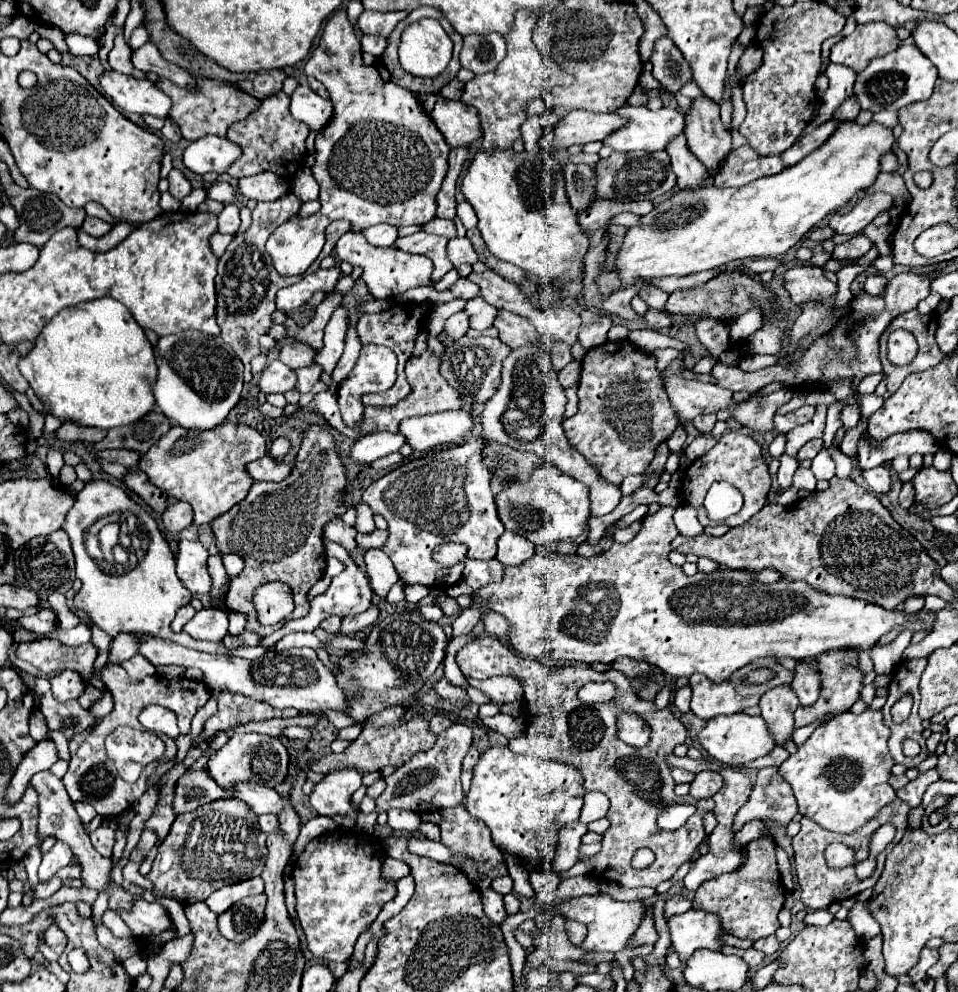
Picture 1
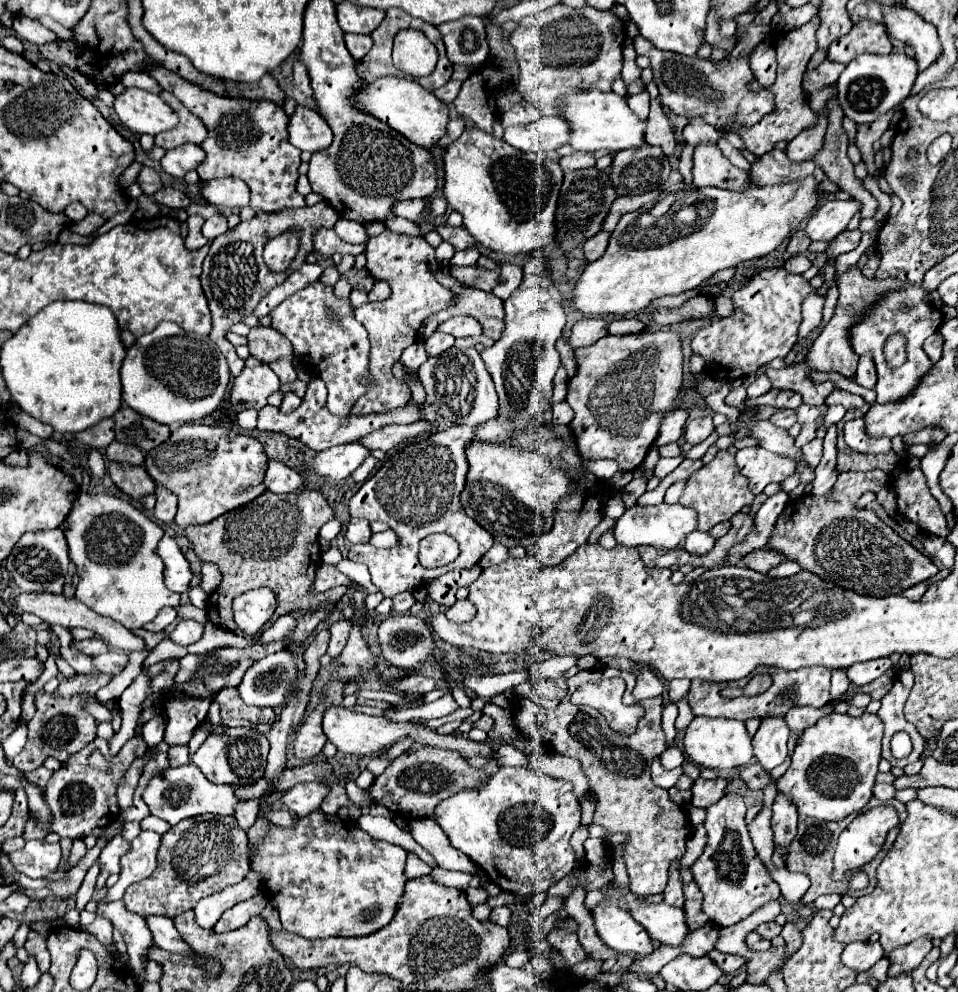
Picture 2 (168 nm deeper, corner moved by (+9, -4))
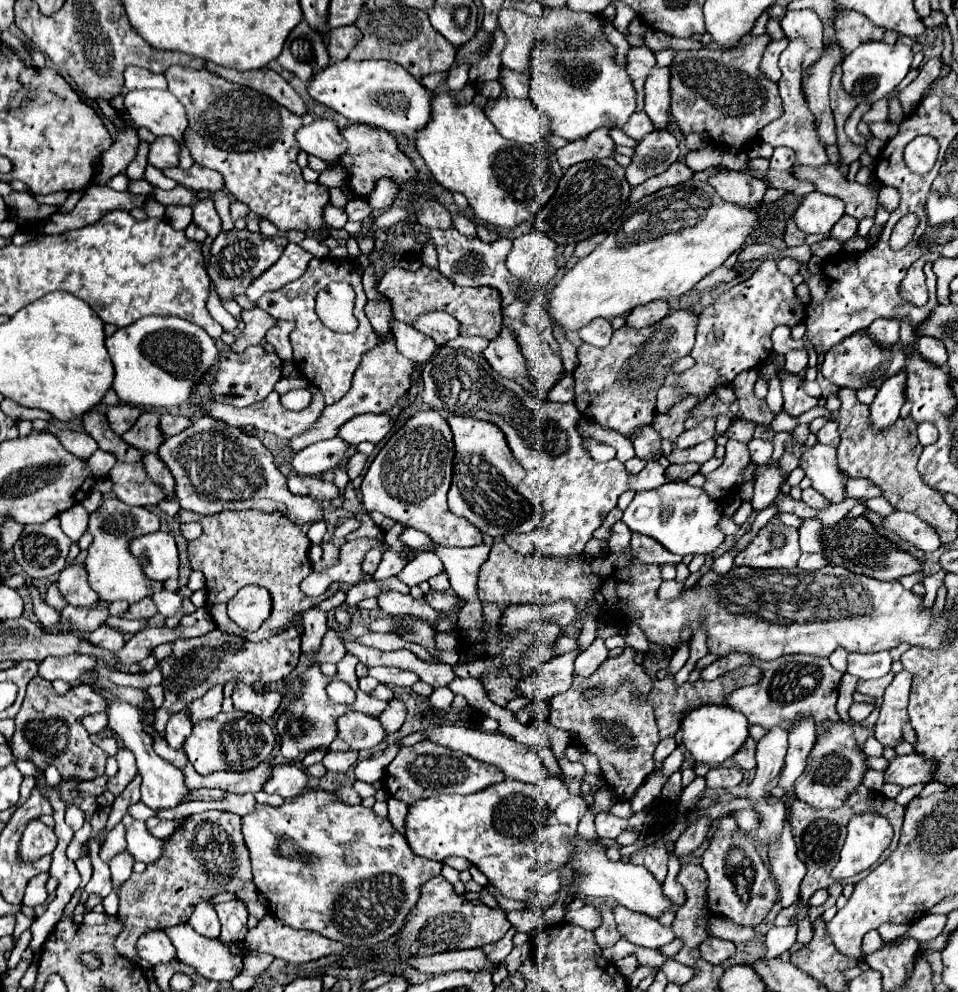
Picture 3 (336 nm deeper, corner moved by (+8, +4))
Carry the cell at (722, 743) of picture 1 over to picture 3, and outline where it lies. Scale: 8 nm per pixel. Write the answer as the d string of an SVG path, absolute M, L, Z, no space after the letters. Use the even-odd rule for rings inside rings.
M707 704L691 710L683 718L681 730L683 730L683 744L691 752L691 756L697 762L703 762L709 766L719 766L725 760L733 758L749 738L747 718L729 706L717 706L717 704Z

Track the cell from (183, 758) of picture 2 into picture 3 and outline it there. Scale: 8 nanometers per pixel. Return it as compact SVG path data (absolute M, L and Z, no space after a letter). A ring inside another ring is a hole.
M185 710L177 712L175 716L171 716L169 724L167 724L167 730L165 730L165 740L167 744L173 748L173 750L181 750L187 736L191 734L191 724L189 724L189 718L185 716Z

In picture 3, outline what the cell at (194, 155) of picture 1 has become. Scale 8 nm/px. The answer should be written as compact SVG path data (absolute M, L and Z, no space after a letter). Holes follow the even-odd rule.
M161 136L149 146L147 162L151 162L155 168L161 168L161 170L173 168L173 166L179 166L179 152L181 152L181 144L175 138Z

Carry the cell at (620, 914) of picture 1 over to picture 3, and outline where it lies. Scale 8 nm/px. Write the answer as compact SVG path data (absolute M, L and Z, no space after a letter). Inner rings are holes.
M615 906L613 916L619 934L633 944L661 948L675 938L669 926L661 926L659 920L649 920L649 916L641 916L639 912L629 912L629 908Z

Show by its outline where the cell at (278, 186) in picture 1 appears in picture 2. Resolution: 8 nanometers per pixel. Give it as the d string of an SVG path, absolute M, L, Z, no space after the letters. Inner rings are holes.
M216 178L200 184L202 198L216 206L238 206L244 208L250 202L248 186L236 178Z

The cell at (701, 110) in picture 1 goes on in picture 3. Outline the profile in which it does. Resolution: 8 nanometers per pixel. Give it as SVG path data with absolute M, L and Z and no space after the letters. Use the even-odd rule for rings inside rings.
M717 168L717 174L711 174L707 182L717 190L719 196L733 200L745 208L759 206L767 190L767 184L763 180L753 178L749 172L729 168Z

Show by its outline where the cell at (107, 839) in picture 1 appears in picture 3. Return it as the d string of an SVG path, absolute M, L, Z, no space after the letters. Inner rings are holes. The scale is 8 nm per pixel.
M131 816L123 818L125 824L125 838L127 838L127 852L135 858L135 862L153 862L163 852L163 842L149 836L145 832L145 822L133 820Z

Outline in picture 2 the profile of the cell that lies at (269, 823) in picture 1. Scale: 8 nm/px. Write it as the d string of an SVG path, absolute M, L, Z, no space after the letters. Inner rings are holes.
M248 800L248 802L240 802L236 804L236 812L234 812L234 818L238 822L240 828L248 830L254 822L256 822L256 812L258 812L258 800Z

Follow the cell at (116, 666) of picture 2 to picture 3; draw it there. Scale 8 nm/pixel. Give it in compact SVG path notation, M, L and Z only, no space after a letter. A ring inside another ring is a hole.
M69 654L69 656L49 656L49 660L43 660L39 664L39 674L53 682L57 678L65 680L65 682L75 682L77 676L81 676L83 672L87 672L89 668L95 668L99 664L97 656L87 656L87 654Z

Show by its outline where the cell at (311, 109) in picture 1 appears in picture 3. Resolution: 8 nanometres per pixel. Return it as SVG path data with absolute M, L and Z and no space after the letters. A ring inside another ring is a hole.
M315 118L309 126L301 126L295 136L303 152L319 156L327 164L335 162L347 150L347 144L339 136L337 124L327 118Z

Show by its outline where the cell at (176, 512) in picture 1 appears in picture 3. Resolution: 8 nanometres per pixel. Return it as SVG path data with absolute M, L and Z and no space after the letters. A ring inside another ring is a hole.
M143 454L143 466L145 466L147 476L165 494L165 500L175 500L175 480L173 480L169 468L165 468L165 464L161 464L161 460L155 454Z

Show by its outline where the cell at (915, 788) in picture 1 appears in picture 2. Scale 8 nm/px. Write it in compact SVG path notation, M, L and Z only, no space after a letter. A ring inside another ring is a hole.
M874 784L874 798L884 802L884 800L894 798L894 794L896 794L896 790L892 784Z

